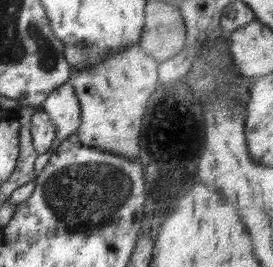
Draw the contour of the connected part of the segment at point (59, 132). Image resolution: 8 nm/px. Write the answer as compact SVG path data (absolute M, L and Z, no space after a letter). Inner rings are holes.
M69 83L58 86L44 100L42 107L53 125L56 127L56 139L49 150L56 152L60 143L64 142L70 134L74 134L81 125L81 107L74 87Z

